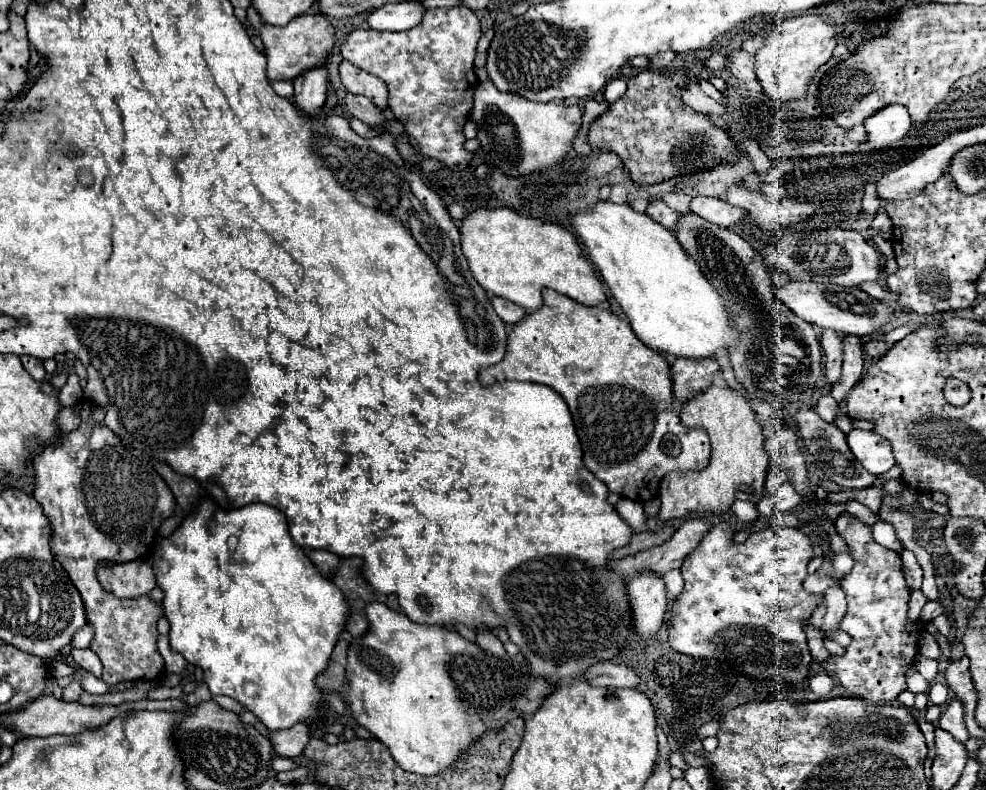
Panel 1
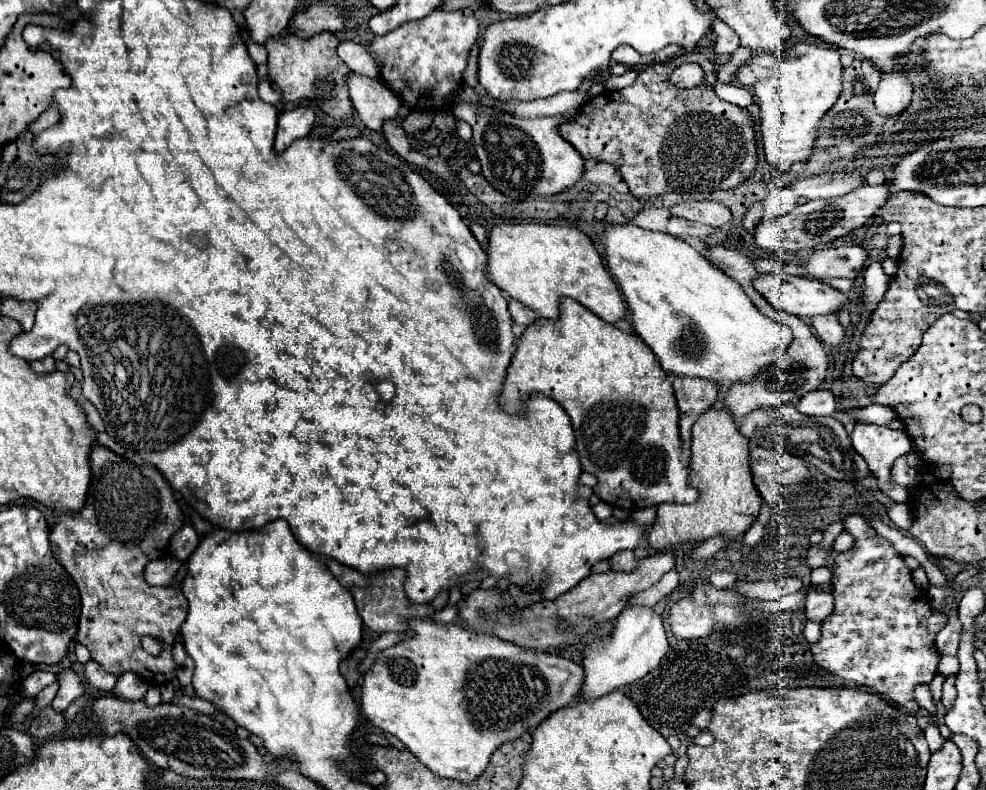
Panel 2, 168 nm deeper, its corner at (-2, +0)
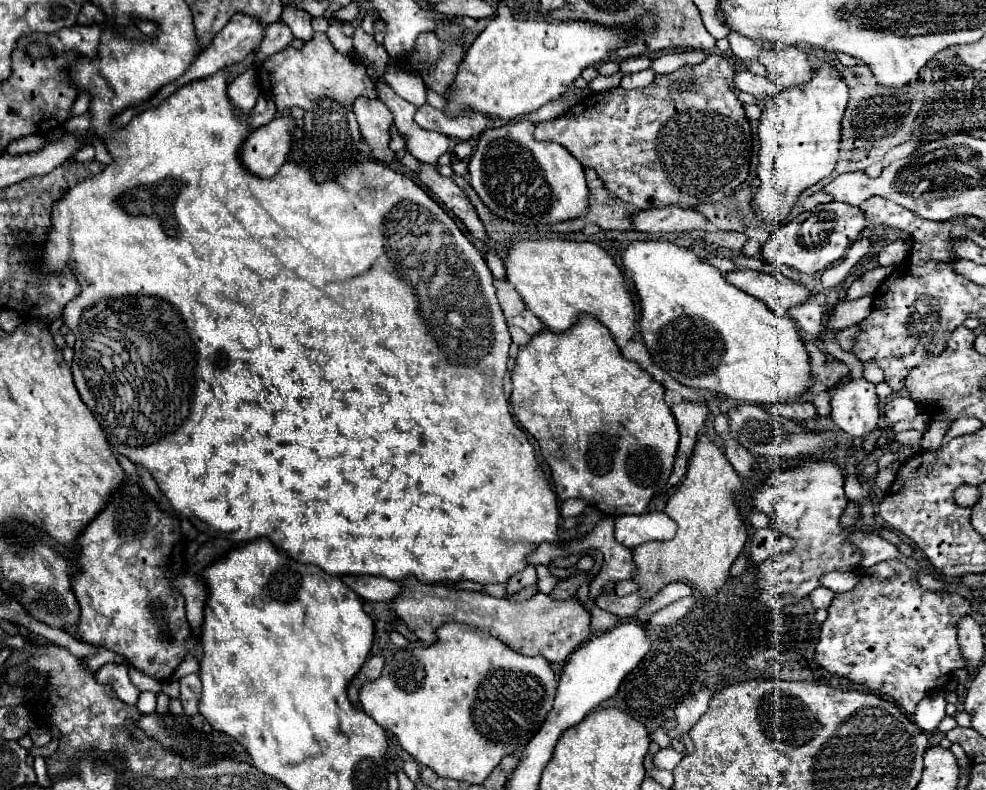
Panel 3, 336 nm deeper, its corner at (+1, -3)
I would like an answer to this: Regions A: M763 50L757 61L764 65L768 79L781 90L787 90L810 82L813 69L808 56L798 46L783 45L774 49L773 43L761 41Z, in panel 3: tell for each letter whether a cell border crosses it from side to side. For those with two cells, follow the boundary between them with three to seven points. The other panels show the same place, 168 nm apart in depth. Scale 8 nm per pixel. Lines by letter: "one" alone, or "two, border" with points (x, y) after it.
A: one

